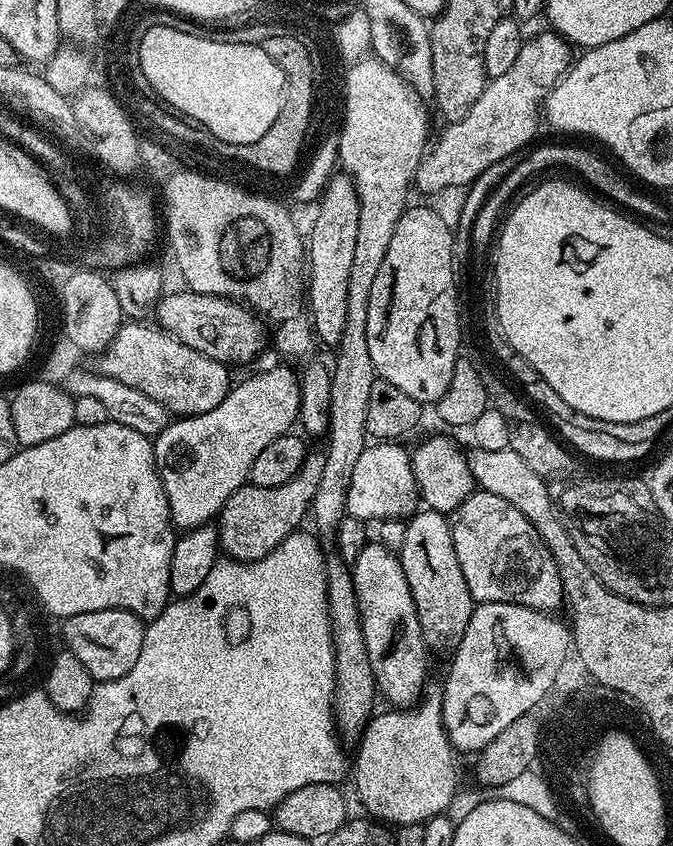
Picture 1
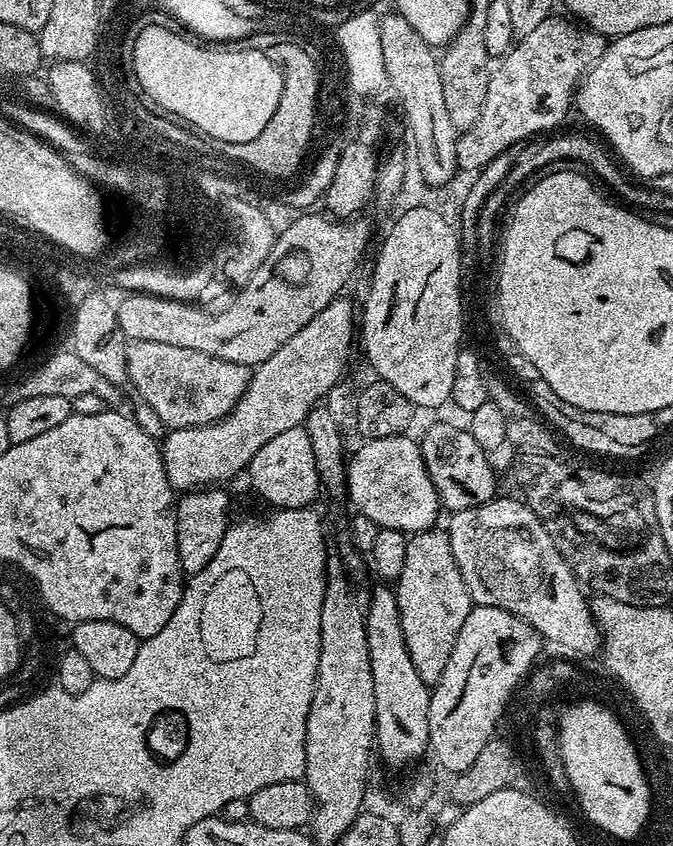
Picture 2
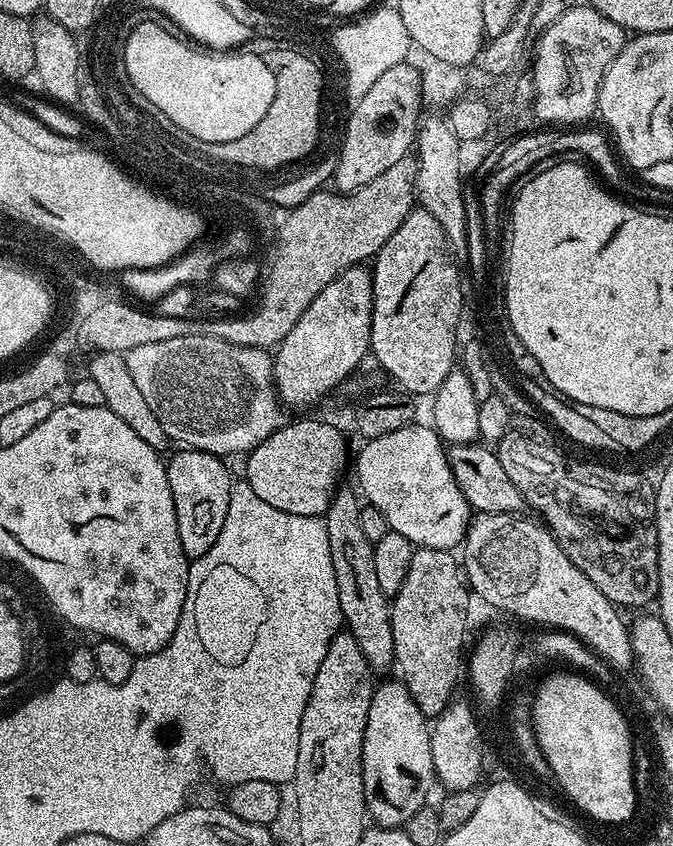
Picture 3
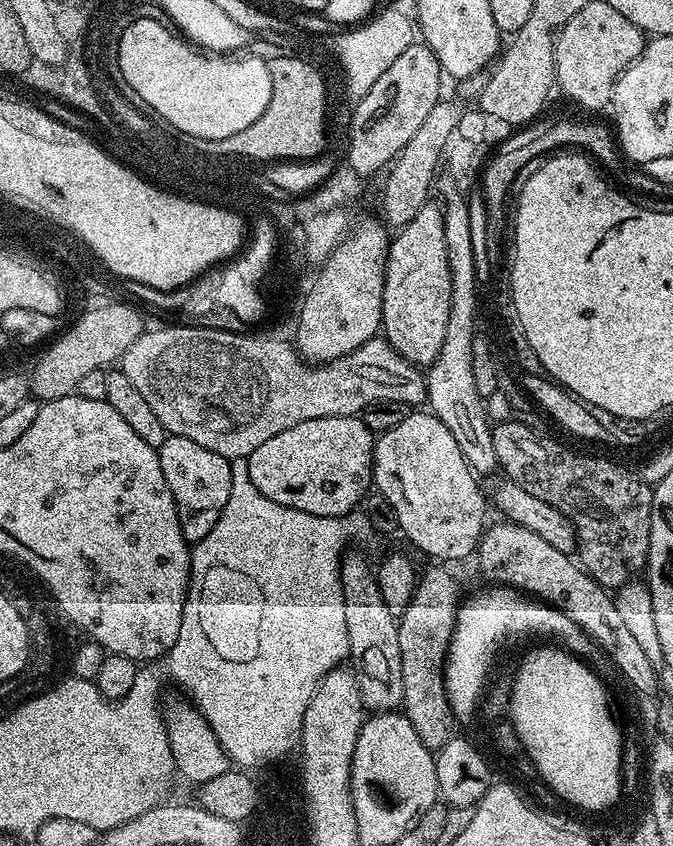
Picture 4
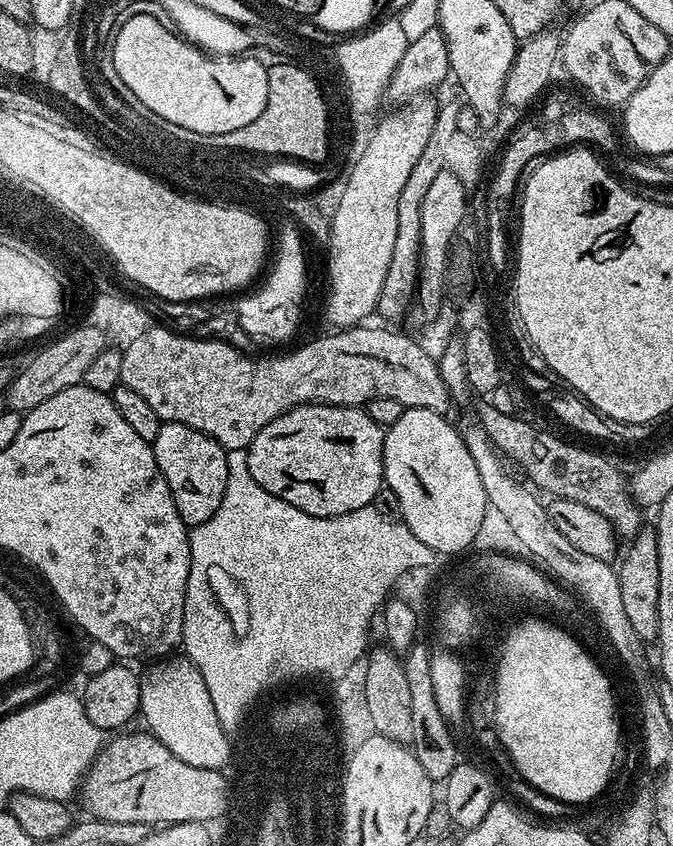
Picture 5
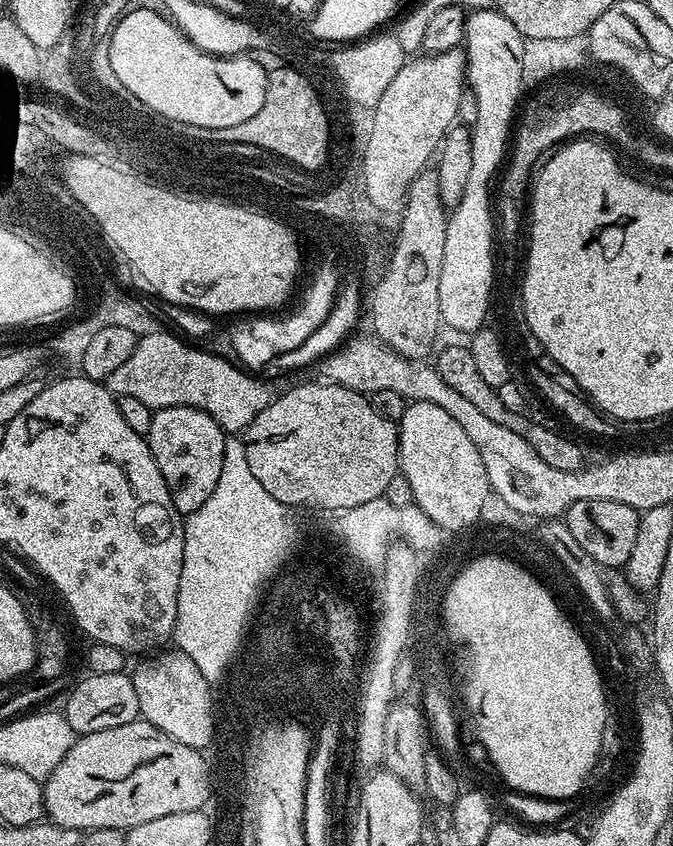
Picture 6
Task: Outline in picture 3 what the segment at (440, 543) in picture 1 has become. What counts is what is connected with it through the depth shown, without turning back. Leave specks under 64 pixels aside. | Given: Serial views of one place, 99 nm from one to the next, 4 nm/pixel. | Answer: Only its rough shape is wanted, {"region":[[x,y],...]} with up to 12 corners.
{"region":[[417,547],[391,601],[395,667],[430,720],[453,701],[471,595]]}

